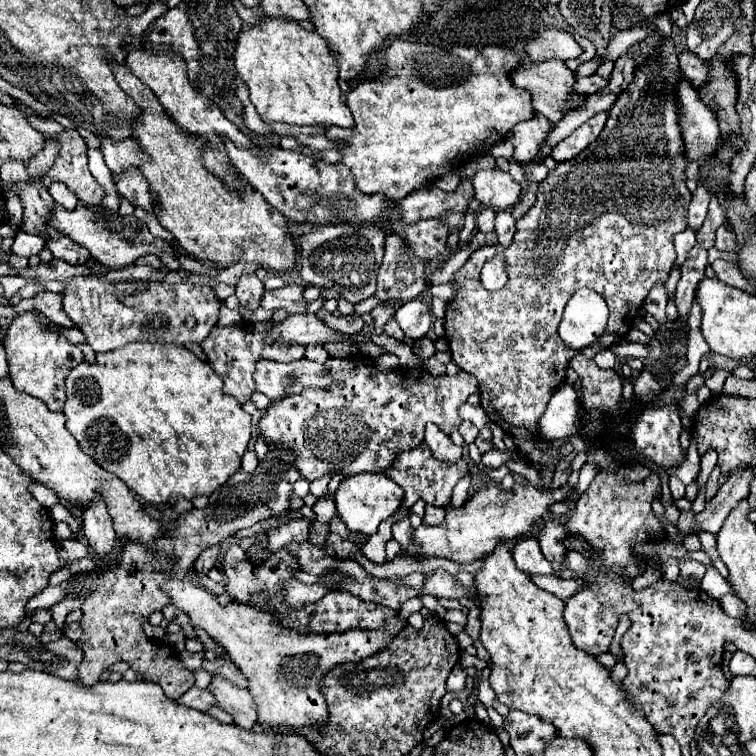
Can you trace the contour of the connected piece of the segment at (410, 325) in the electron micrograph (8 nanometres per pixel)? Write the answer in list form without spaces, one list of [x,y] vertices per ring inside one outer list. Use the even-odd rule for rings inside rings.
[[[422,300],[404,302],[396,310],[394,318],[396,318],[398,326],[404,330],[406,338],[410,338],[410,340],[424,338],[428,334],[428,330],[432,328],[432,312]]]

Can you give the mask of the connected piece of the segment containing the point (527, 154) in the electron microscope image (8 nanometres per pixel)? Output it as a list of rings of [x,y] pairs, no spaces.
[[[536,114],[528,122],[520,122],[508,134],[514,144],[514,160],[522,166],[536,162],[540,152],[544,152],[544,148],[546,148],[546,140],[550,136],[552,126],[554,124],[542,114]]]

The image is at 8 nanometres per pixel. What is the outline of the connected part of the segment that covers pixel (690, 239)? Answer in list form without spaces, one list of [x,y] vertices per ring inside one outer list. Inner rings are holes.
[[[686,228],[684,232],[674,236],[674,248],[676,248],[676,262],[674,266],[682,266],[682,262],[686,260],[688,252],[692,250],[692,244],[696,244],[696,232]]]

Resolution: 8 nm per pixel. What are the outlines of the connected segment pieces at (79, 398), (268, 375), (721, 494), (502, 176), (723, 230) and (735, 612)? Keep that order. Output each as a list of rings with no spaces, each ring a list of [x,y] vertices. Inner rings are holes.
[[[128,344],[124,348],[116,348],[112,352],[104,352],[98,354],[96,364],[86,364],[80,362],[76,368],[70,370],[68,378],[66,378],[66,404],[64,404],[64,416],[66,416],[66,428],[68,432],[78,440],[80,448],[84,454],[88,454],[96,464],[100,464],[104,470],[116,474],[122,482],[126,482],[126,486],[138,494],[140,498],[144,498],[150,504],[166,504],[172,496],[184,496],[188,500],[196,498],[196,496],[210,496],[216,488],[220,488],[230,476],[232,472],[236,472],[236,468],[240,468],[242,456],[248,448],[250,442],[250,420],[252,416],[248,412],[242,410],[238,400],[232,400],[232,396],[224,394],[224,382],[216,376],[216,372],[212,372],[212,368],[202,362],[200,358],[196,358],[190,350],[186,348],[178,348],[178,346],[156,346],[156,344]]]
[[[308,358],[290,364],[260,360],[256,362],[254,382],[256,382],[256,390],[266,394],[270,400],[278,400],[280,396],[292,396],[304,388],[312,388],[312,386],[326,388],[328,368]]]
[[[748,470],[732,474],[718,490],[718,494],[706,504],[706,508],[694,516],[692,530],[694,532],[710,532],[718,534],[724,520],[732,512],[732,508],[738,506],[744,496],[748,496],[748,484],[752,482],[752,476]]]
[[[480,170],[476,172],[472,186],[476,190],[476,200],[482,208],[502,208],[510,210],[522,194],[520,184],[512,180],[508,172],[502,170]]]
[[[720,226],[718,228],[718,232],[716,232],[716,244],[714,246],[718,250],[724,250],[724,252],[736,252],[738,250],[736,236],[726,226]]]
[[[724,594],[720,600],[720,606],[724,608],[724,612],[728,614],[728,616],[732,616],[732,618],[740,618],[740,614],[744,614],[744,604],[742,604],[742,600],[736,596],[736,594]]]

